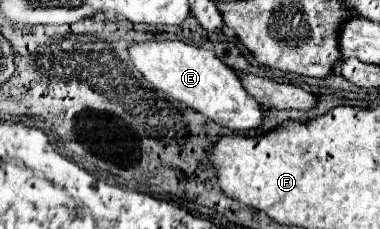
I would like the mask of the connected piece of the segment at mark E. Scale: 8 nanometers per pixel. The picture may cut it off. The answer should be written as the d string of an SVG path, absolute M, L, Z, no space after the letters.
M166 40L132 44L130 58L154 88L166 92L178 102L188 104L192 110L212 118L216 124L244 132L258 130L262 126L262 106L246 92L238 74L222 60L218 60L214 52L184 44L180 40Z

